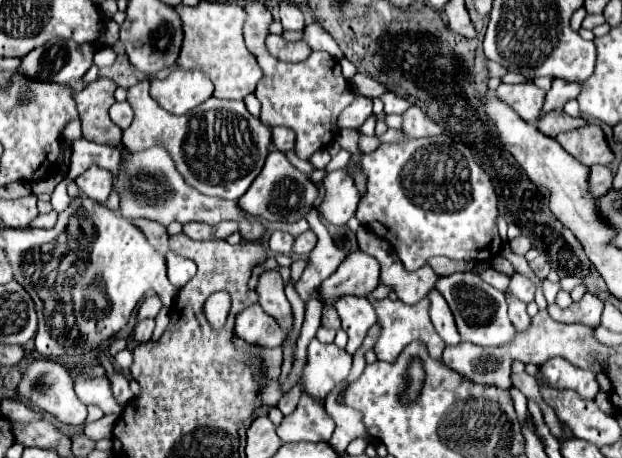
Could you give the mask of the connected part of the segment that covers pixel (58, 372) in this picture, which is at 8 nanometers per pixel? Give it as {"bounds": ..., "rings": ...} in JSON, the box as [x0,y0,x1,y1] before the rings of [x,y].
{"bounds":[18,359,86,425],"rings":[[[36,359],[28,365],[28,369],[24,371],[24,377],[18,385],[18,395],[24,397],[28,403],[36,405],[38,409],[52,413],[58,421],[62,423],[70,423],[70,425],[84,425],[86,421],[86,405],[76,397],[74,393],[74,381],[68,373],[68,369],[60,363],[52,363],[48,359]]]}

